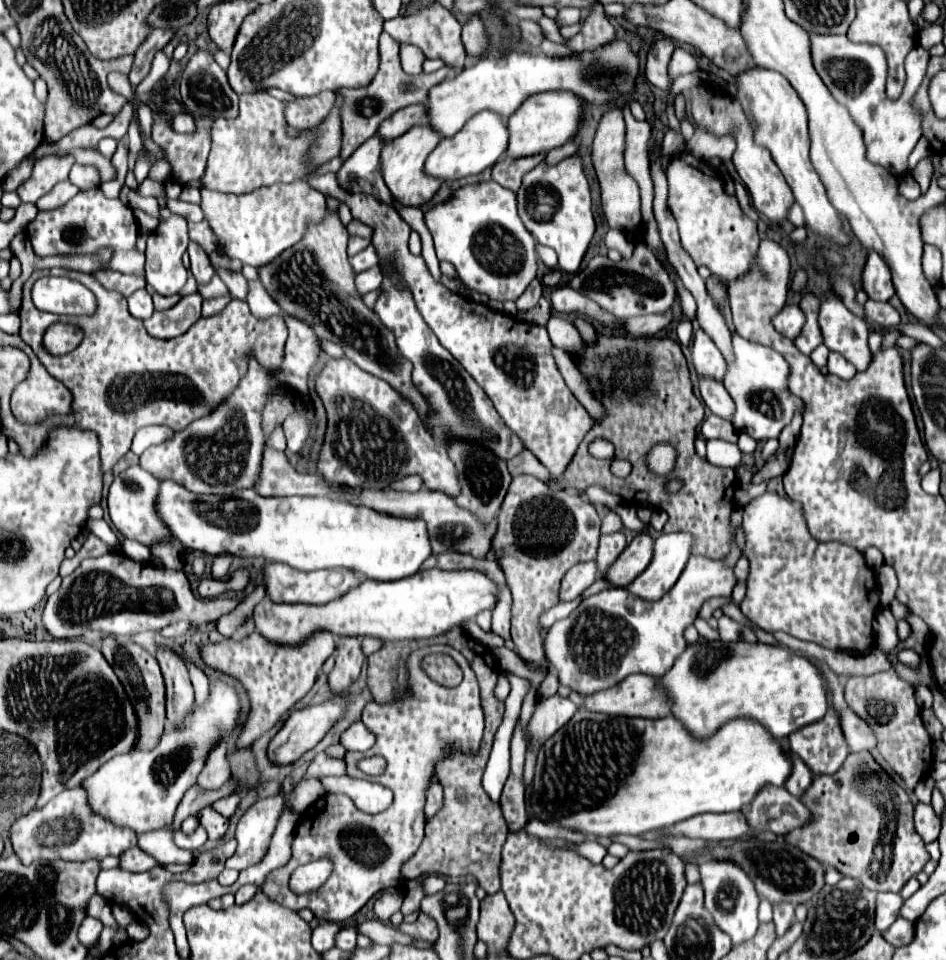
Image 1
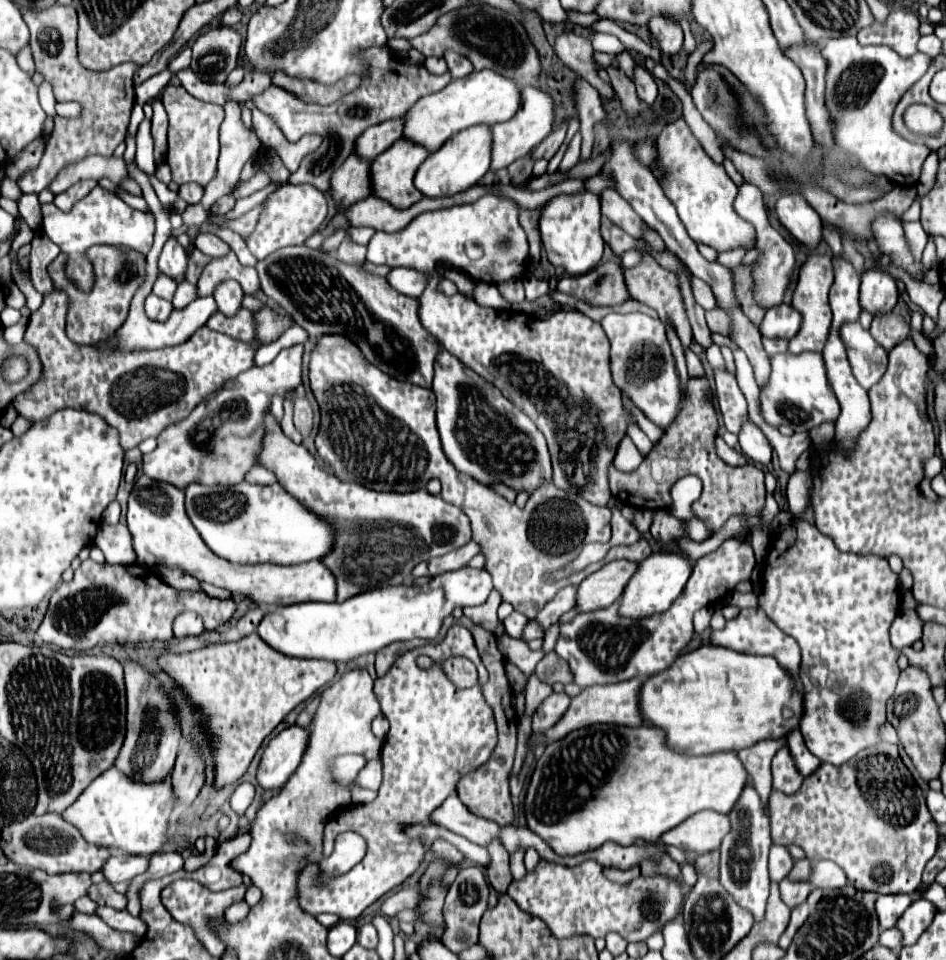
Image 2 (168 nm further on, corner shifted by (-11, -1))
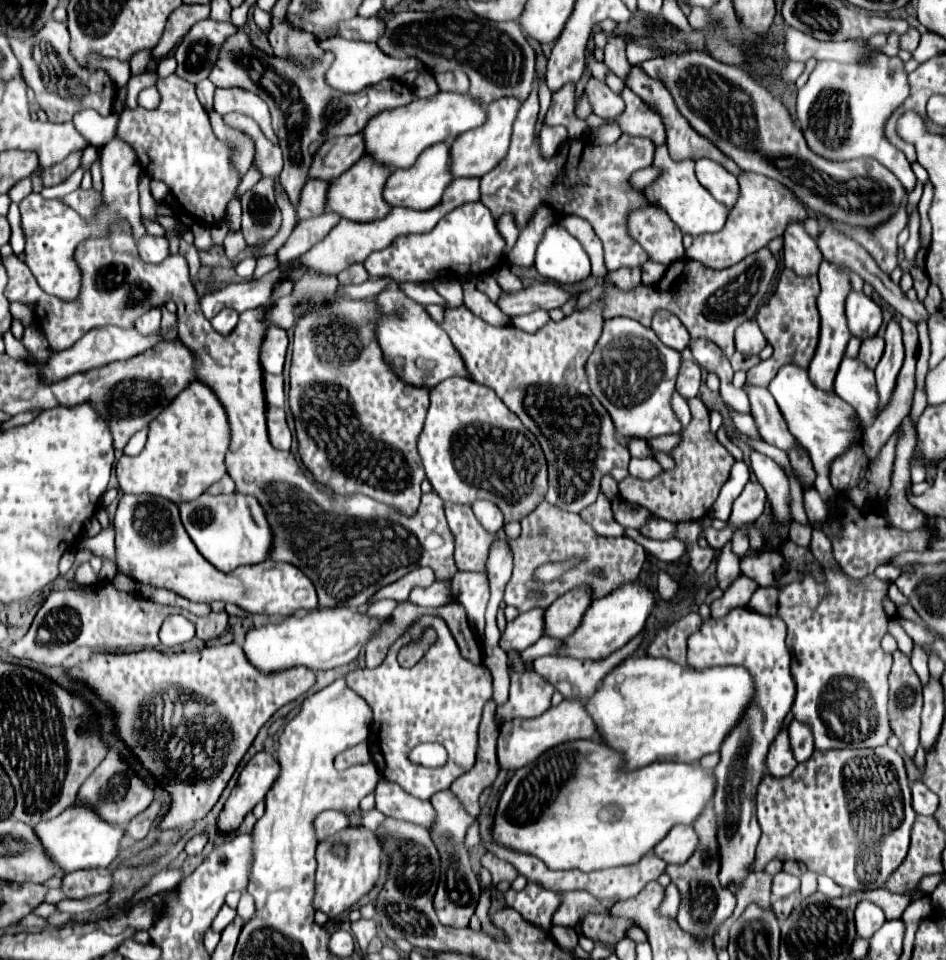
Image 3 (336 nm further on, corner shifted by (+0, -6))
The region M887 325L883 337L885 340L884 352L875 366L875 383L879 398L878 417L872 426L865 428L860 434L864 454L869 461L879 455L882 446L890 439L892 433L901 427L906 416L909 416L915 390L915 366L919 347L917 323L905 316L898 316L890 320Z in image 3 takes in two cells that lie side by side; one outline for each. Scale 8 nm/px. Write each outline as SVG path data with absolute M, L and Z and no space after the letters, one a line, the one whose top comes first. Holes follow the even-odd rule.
M898 316L898 321L903 332L903 345L905 349L905 359L898 375L898 381L894 393L892 393L891 402L888 403L882 412L878 414L875 422L872 423L872 426L865 428L863 433L860 434L860 441L863 446L864 454L867 456L869 461L879 455L881 452L882 446L885 445L886 441L890 439L892 433L901 427L901 423L906 416L909 416L911 410L913 395L915 390L915 366L917 363L917 352L919 345L919 336L918 331L916 330L917 323L912 322L909 318L905 316Z
M893 318L887 325L883 337L884 352L875 366L875 383L879 398L878 414L891 402L892 393L896 388L898 375L905 359L903 332L898 318Z

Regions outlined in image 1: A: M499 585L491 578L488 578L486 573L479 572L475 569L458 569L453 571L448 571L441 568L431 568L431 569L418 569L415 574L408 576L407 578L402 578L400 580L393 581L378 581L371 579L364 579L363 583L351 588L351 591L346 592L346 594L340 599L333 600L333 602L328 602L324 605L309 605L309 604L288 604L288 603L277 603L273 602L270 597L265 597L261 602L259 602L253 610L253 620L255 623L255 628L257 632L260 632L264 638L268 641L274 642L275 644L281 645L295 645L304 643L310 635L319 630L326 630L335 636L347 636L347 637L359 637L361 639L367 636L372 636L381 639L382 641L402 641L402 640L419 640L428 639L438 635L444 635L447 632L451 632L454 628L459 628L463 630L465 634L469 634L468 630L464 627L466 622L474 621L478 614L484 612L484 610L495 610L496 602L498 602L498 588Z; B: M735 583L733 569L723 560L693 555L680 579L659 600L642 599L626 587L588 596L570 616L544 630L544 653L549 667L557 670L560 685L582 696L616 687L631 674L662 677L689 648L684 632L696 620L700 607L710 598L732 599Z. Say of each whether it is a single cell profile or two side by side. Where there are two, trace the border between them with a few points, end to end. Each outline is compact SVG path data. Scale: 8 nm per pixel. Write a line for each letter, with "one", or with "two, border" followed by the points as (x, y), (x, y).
A: one
B: one

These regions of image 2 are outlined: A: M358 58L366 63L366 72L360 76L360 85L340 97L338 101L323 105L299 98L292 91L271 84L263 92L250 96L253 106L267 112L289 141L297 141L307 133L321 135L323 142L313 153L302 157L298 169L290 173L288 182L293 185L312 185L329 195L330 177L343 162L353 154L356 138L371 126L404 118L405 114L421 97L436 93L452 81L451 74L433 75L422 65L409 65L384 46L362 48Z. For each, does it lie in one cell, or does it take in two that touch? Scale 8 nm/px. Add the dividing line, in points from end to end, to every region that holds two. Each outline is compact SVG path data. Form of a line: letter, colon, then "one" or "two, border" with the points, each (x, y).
A: one

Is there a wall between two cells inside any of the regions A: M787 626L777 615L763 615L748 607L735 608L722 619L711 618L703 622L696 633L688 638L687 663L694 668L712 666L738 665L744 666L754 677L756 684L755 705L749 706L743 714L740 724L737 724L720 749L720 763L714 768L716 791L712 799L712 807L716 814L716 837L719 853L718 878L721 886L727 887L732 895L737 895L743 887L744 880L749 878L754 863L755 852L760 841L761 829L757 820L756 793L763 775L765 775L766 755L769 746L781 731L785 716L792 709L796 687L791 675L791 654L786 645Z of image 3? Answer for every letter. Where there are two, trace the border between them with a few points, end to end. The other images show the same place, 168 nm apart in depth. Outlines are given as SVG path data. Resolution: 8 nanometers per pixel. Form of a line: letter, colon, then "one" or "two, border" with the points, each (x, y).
A: one

